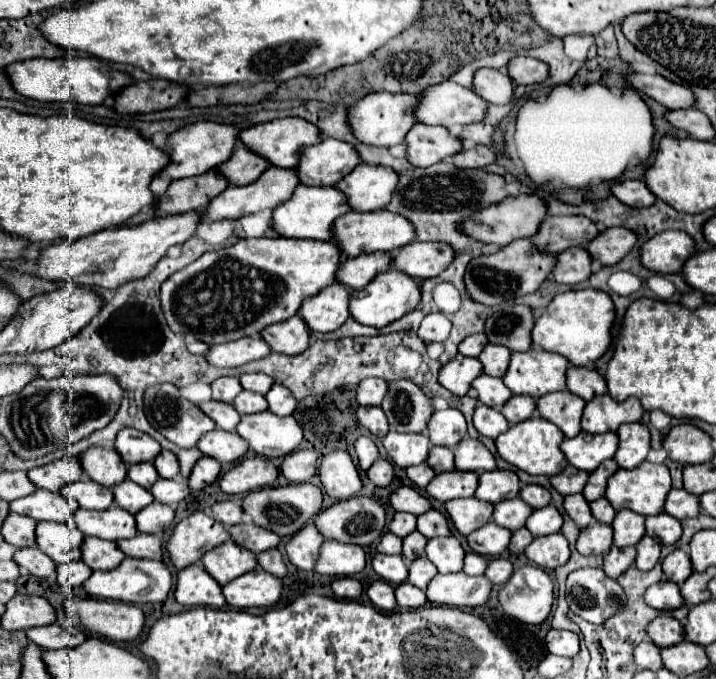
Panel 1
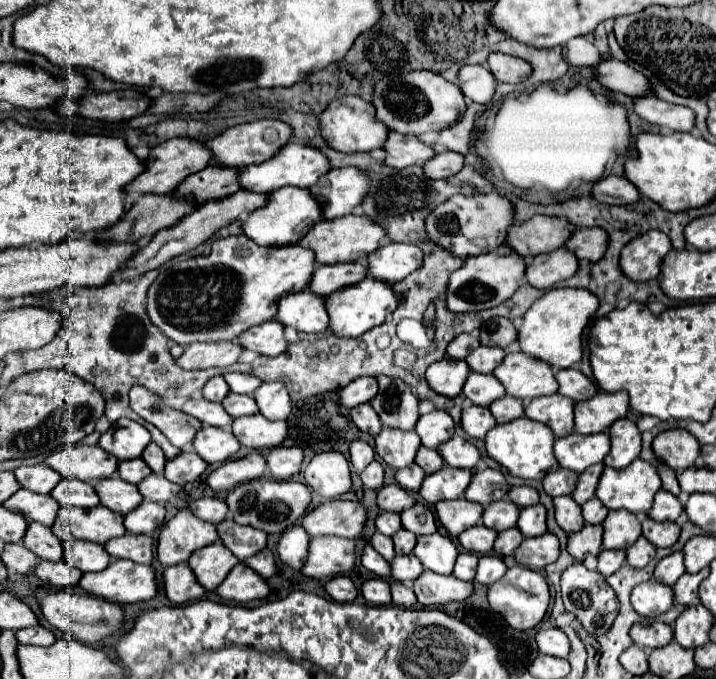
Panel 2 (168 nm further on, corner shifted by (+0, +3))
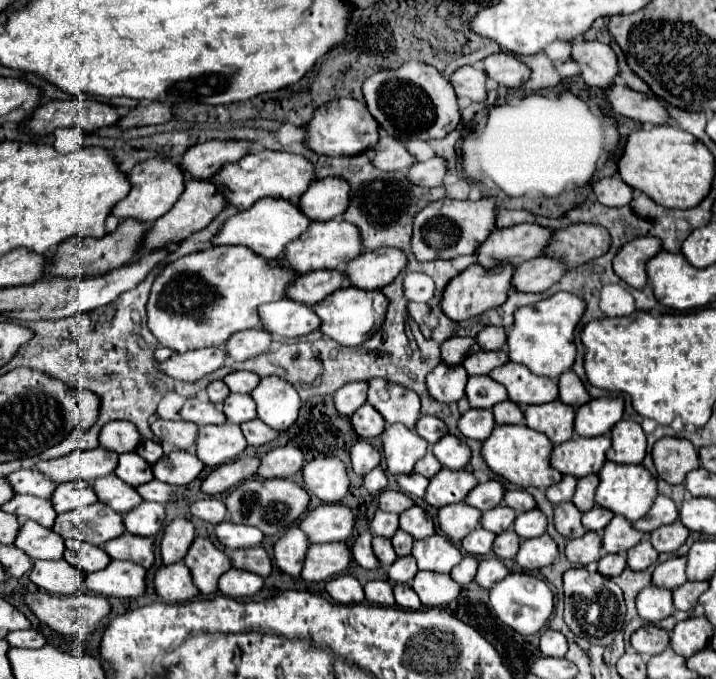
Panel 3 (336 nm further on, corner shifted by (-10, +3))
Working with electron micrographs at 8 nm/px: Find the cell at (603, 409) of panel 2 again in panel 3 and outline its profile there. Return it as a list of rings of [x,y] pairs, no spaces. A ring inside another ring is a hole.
[[[620,396],[590,400],[576,410],[574,432],[578,436],[608,434],[612,426],[622,418],[622,412],[624,412],[624,400]]]

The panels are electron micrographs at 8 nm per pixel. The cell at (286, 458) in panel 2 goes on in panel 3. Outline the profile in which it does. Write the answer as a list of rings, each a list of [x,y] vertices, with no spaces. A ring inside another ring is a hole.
[[[294,446],[274,448],[260,458],[258,476],[262,478],[290,478],[304,466],[304,456]]]

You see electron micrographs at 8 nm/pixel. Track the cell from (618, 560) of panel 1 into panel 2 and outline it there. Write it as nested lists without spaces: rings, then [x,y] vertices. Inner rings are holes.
[[[602,550],[598,556],[598,572],[604,576],[614,574],[626,562],[626,554],[622,550]]]

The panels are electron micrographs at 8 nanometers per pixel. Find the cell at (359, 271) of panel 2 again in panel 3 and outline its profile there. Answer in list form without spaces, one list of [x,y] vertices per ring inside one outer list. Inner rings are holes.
[[[318,270],[318,272],[308,272],[296,278],[294,286],[286,290],[286,298],[302,302],[302,304],[316,304],[328,294],[332,294],[338,288],[344,288],[346,276],[340,270]]]

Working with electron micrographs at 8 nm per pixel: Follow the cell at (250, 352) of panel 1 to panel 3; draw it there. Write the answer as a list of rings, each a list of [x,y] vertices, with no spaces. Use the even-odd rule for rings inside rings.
[[[202,348],[202,350],[190,350],[184,354],[174,354],[166,362],[158,364],[158,370],[162,370],[166,376],[180,380],[180,382],[196,382],[202,376],[218,370],[224,364],[226,352],[224,348]]]

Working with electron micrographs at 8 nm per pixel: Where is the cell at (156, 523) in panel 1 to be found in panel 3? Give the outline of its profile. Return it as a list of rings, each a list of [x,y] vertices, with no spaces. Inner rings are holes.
[[[142,502],[138,508],[126,512],[124,526],[126,532],[136,536],[156,536],[164,522],[164,506],[158,502]]]

